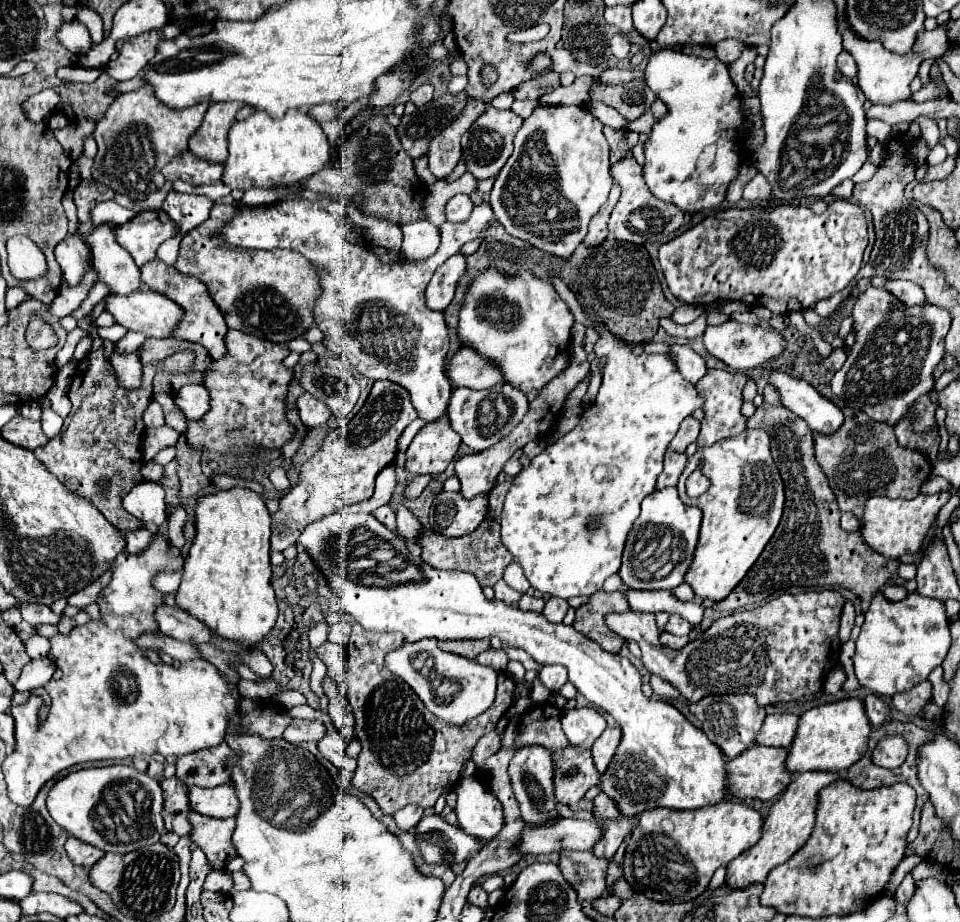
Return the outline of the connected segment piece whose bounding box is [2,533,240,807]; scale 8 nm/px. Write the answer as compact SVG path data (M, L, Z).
M156 533L152 537L152 543L138 555L122 551L114 561L112 581L98 597L102 617L98 621L88 621L86 625L74 627L68 635L58 633L50 639L48 659L52 659L64 675L58 681L52 679L46 683L46 691L52 699L46 723L38 725L38 709L44 705L44 699L40 695L34 695L28 703L14 705L10 709L16 721L16 749L4 759L2 773L6 777L8 795L16 805L30 807L46 781L76 763L94 759L126 759L136 755L150 757L154 753L160 753L164 757L182 757L200 749L216 747L224 741L230 721L228 715L236 711L236 703L240 701L236 683L228 683L228 679L224 679L224 675L220 675L220 671L204 659L182 663L178 669L166 663L153 663L146 655L148 649L138 645L138 639L146 633L160 635L156 609L164 605L166 595L158 591L152 581L160 573L176 573L182 571L182 567L184 555L174 555L164 533Z

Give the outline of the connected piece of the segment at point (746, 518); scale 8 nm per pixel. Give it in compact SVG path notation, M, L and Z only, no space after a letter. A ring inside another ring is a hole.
M746 429L740 435L714 443L712 447L698 449L688 459L678 483L680 499L686 505L700 507L704 513L696 559L684 581L694 587L694 593L700 599L720 601L756 563L784 513L784 481L772 461L768 433L762 429ZM698 465L712 485L704 495L692 499L686 493L684 481L694 469L698 469Z

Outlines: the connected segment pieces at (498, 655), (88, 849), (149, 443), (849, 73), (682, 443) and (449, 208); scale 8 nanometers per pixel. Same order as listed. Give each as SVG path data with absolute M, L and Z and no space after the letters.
M488 649L488 651L484 651L484 653L480 653L478 657L476 657L476 661L480 663L480 665L486 665L486 667L492 667L494 671L498 671L498 673L504 673L506 671L506 665L508 665L508 655L504 653L504 651L496 651L496 649Z
M70 837L68 843L66 843L66 851L70 855L70 859L76 863L76 865L82 865L82 867L92 867L96 863L96 859L104 857L104 851L90 845L90 843L82 843L80 839L76 837Z
M167 425L156 429L147 429L141 444L141 446L143 445L143 459L145 461L153 460L161 450L174 446L179 437L180 434Z
M842 51L838 55L838 69L850 79L856 75L856 63L854 63L854 59L852 59L852 55L848 51Z
M686 417L686 419L680 423L680 429L678 429L676 437L670 441L670 447L668 447L668 449L670 449L670 451L676 451L676 453L684 453L686 447L696 441L698 431L700 431L700 423L698 423L694 417Z
M458 195L458 197L452 197L448 203L446 203L446 219L448 221L466 221L470 217L470 211L472 211L474 203L468 195Z

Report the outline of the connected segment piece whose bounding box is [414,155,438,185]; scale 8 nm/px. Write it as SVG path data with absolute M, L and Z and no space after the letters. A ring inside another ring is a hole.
M426 155L420 157L420 159L414 159L414 171L416 171L416 175L418 175L426 185L432 185L432 183L438 181L438 179L430 173L430 169L428 169L428 157L426 157Z

